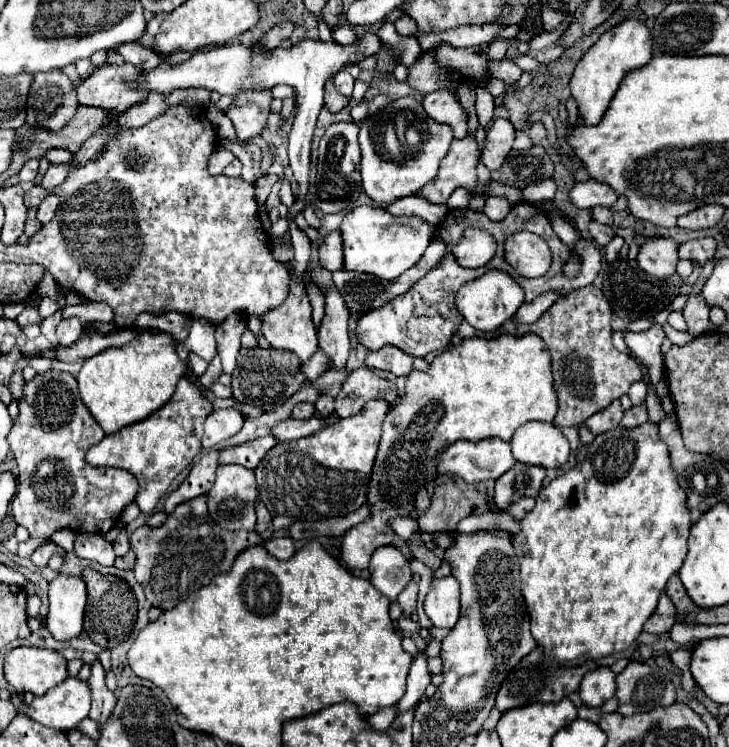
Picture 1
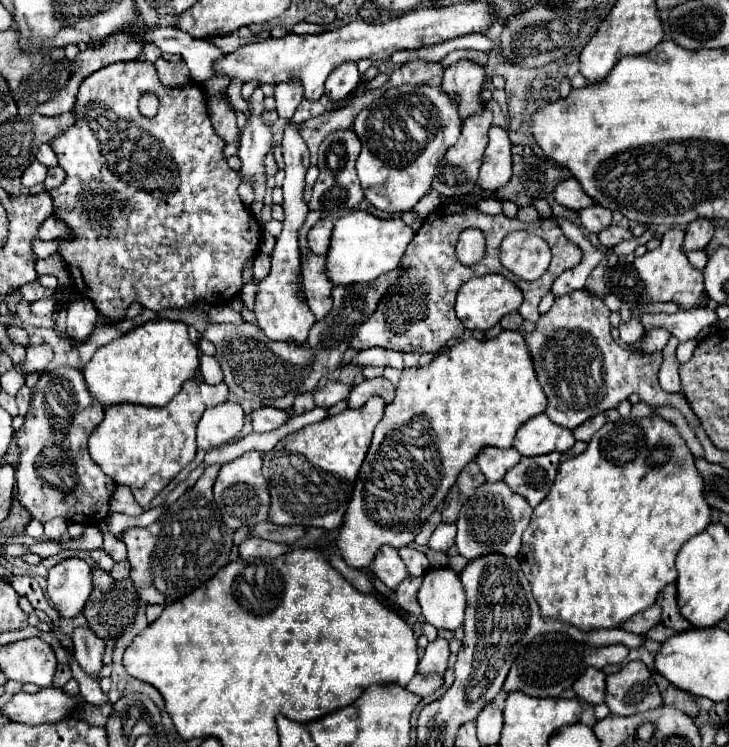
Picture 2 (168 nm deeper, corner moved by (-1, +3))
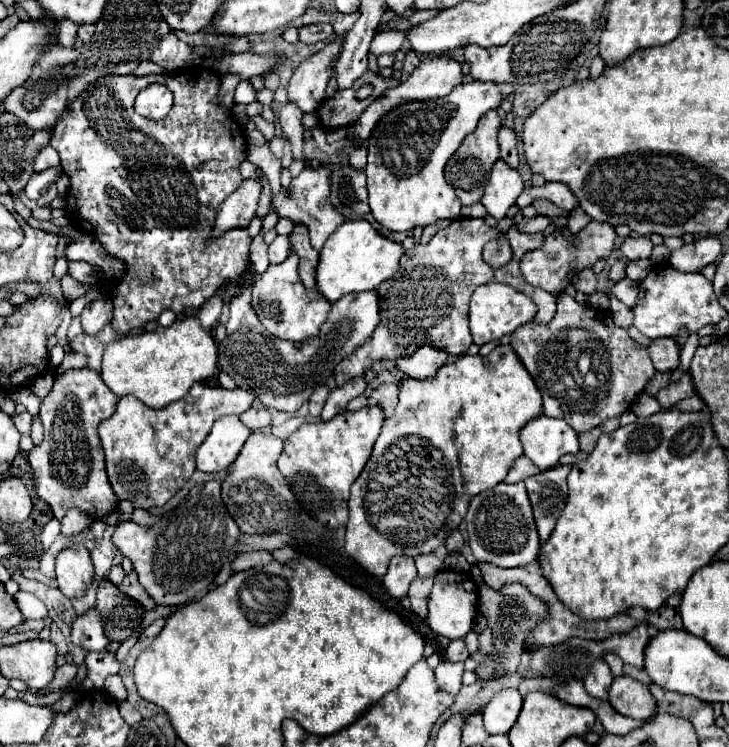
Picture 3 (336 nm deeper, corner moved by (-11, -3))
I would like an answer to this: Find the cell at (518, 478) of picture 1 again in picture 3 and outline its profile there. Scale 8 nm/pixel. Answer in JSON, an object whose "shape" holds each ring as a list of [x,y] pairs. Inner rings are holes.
{"shape":[[[557,465],[525,479],[525,487],[533,505],[533,515],[541,543],[543,539],[547,539],[547,535],[551,535],[555,527],[555,519],[563,511],[563,503],[567,499],[569,471],[571,465]]]}

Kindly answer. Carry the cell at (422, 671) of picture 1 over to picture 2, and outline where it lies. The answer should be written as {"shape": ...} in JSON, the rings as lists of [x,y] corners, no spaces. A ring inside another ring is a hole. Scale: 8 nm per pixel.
{"shape":[[[437,637],[425,649],[423,659],[419,661],[419,673],[445,673],[449,659],[449,641]]]}

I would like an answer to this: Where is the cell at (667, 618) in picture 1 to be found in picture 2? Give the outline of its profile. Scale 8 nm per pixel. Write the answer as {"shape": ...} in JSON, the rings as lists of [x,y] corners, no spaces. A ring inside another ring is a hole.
{"shape":[[[651,605],[649,609],[641,611],[639,617],[633,615],[629,621],[625,621],[625,625],[621,625],[621,629],[639,635],[639,633],[647,633],[659,621],[661,621],[661,607],[659,605]]]}

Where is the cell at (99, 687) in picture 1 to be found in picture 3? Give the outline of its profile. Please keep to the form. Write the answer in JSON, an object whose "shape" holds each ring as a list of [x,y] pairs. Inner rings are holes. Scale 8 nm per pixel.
{"shape":[[[89,611],[87,615],[81,615],[75,619],[71,639],[75,645],[81,645],[87,651],[107,653],[107,647],[109,647],[109,639],[103,633],[103,625],[97,611]]]}

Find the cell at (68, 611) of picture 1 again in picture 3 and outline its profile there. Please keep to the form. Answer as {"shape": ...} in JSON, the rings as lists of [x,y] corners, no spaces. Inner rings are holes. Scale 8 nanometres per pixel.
{"shape":[[[73,545],[57,555],[57,585],[59,591],[69,599],[79,599],[85,595],[93,583],[93,561],[83,545]]]}

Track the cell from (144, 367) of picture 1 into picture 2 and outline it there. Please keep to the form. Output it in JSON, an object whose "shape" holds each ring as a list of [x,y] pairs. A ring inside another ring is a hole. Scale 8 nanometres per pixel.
{"shape":[[[155,319],[97,349],[93,359],[85,365],[83,373],[89,391],[99,399],[103,407],[115,403],[139,403],[159,407],[169,403],[181,391],[181,385],[195,375],[197,367],[199,349],[189,339],[187,325],[181,321]]]}

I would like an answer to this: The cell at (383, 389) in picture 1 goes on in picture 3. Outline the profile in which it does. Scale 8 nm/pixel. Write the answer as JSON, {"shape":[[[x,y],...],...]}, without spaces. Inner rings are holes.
{"shape":[[[385,383],[379,385],[369,393],[369,405],[379,405],[385,409],[385,417],[391,417],[397,407],[397,395],[399,395],[399,385],[395,383]]]}

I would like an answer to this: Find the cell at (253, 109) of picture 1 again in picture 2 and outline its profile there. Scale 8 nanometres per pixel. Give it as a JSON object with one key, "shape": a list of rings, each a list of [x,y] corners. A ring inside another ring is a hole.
{"shape":[[[257,87],[253,95],[249,97],[249,109],[251,119],[241,131],[241,147],[237,157],[241,159],[239,175],[243,181],[253,183],[253,191],[257,195],[257,203],[253,205],[253,215],[259,217],[263,209],[263,195],[265,195],[265,165],[263,159],[273,147],[273,133],[263,123],[261,111],[263,111],[263,91]]]}

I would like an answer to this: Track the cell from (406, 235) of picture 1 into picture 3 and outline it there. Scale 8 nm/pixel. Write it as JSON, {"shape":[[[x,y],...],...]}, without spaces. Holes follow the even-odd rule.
{"shape":[[[351,219],[345,221],[323,245],[317,265],[317,285],[327,301],[337,301],[347,293],[359,293],[367,289],[377,289],[383,281],[391,279],[399,271],[399,259],[405,247],[383,237],[369,221]]]}

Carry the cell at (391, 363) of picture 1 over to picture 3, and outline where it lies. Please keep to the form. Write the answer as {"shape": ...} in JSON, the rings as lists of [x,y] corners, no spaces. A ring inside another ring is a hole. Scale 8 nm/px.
{"shape":[[[421,347],[415,351],[415,355],[407,359],[399,359],[395,365],[399,371],[403,371],[407,377],[413,379],[431,379],[439,371],[441,365],[445,365],[449,355],[445,351],[435,351],[433,347]]]}

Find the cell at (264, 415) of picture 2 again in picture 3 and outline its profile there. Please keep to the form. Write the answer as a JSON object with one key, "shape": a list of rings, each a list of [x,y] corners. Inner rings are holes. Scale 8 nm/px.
{"shape":[[[257,405],[247,409],[245,413],[241,413],[241,421],[251,429],[251,431],[261,431],[261,429],[269,429],[271,427],[271,413]]]}

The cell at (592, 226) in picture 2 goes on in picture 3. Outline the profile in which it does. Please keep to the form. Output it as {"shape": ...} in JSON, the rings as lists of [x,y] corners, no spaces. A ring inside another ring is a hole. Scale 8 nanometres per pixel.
{"shape":[[[591,221],[579,235],[577,235],[577,245],[569,245],[559,233],[545,237],[545,243],[539,249],[527,251],[519,263],[523,279],[539,289],[545,289],[549,293],[559,293],[565,285],[571,281],[571,269],[581,271],[585,267],[593,267],[597,259],[607,259],[615,247],[615,227],[603,221]]]}

